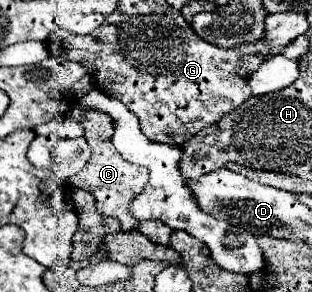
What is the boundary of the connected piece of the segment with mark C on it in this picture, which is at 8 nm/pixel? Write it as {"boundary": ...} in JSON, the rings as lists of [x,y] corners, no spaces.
{"boundary":[[[76,98],[76,104],[72,106],[72,110],[63,114],[62,130],[58,128],[52,134],[38,134],[36,132],[37,138],[30,144],[30,162],[34,166],[38,166],[38,168],[50,168],[52,166],[52,152],[58,146],[58,142],[61,139],[72,139],[83,136],[88,140],[92,156],[86,162],[86,166],[82,168],[82,172],[76,174],[76,176],[72,176],[69,182],[72,186],[76,186],[76,188],[82,188],[82,190],[90,192],[96,198],[98,214],[102,214],[102,216],[114,216],[114,218],[122,220],[124,216],[130,214],[130,202],[138,194],[142,194],[144,184],[148,182],[148,170],[142,168],[142,166],[134,166],[134,164],[126,162],[116,152],[116,148],[110,142],[110,138],[112,138],[112,120],[110,120],[110,116],[106,116],[102,112],[94,112],[94,110],[82,112],[78,108],[78,101],[78,98]]]}

